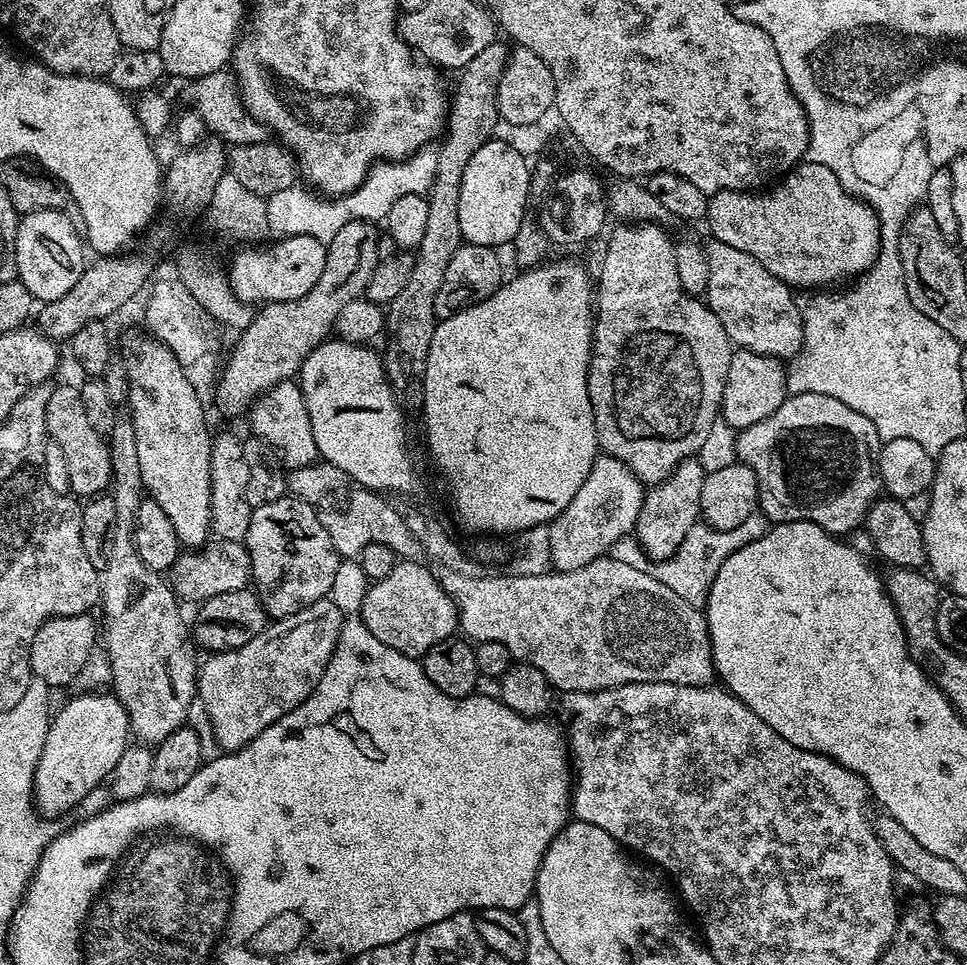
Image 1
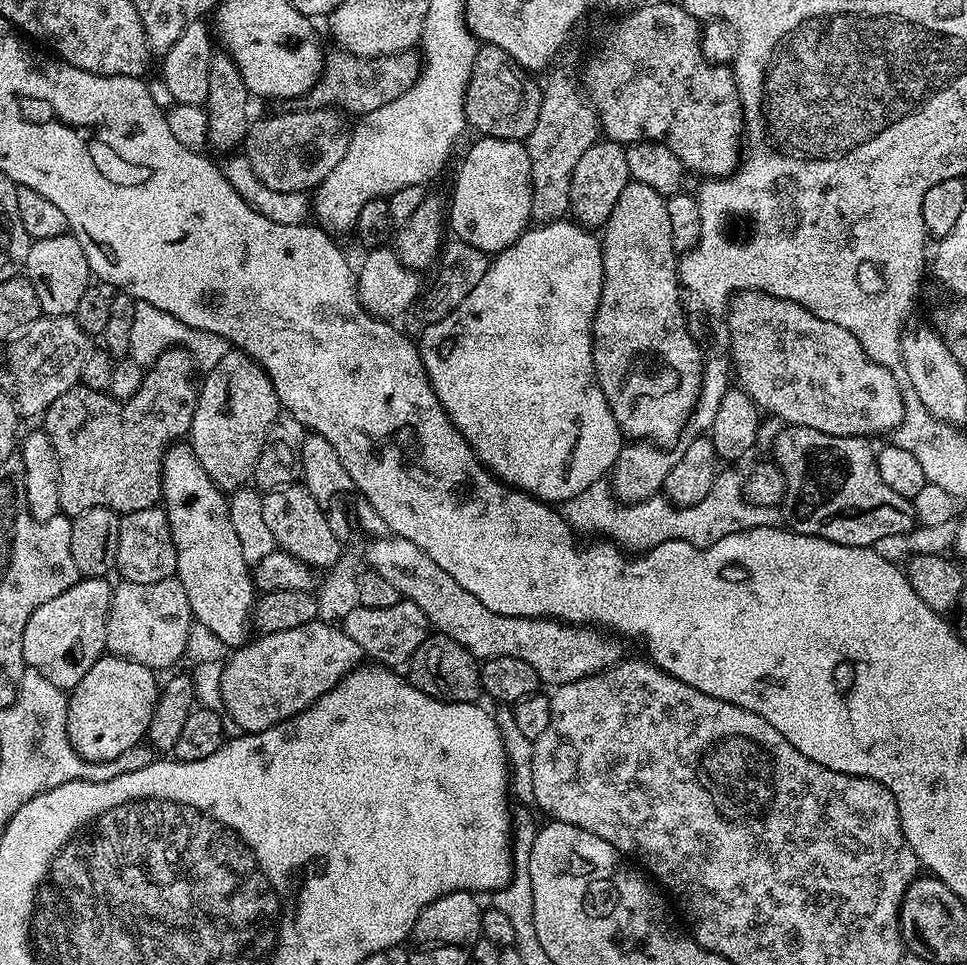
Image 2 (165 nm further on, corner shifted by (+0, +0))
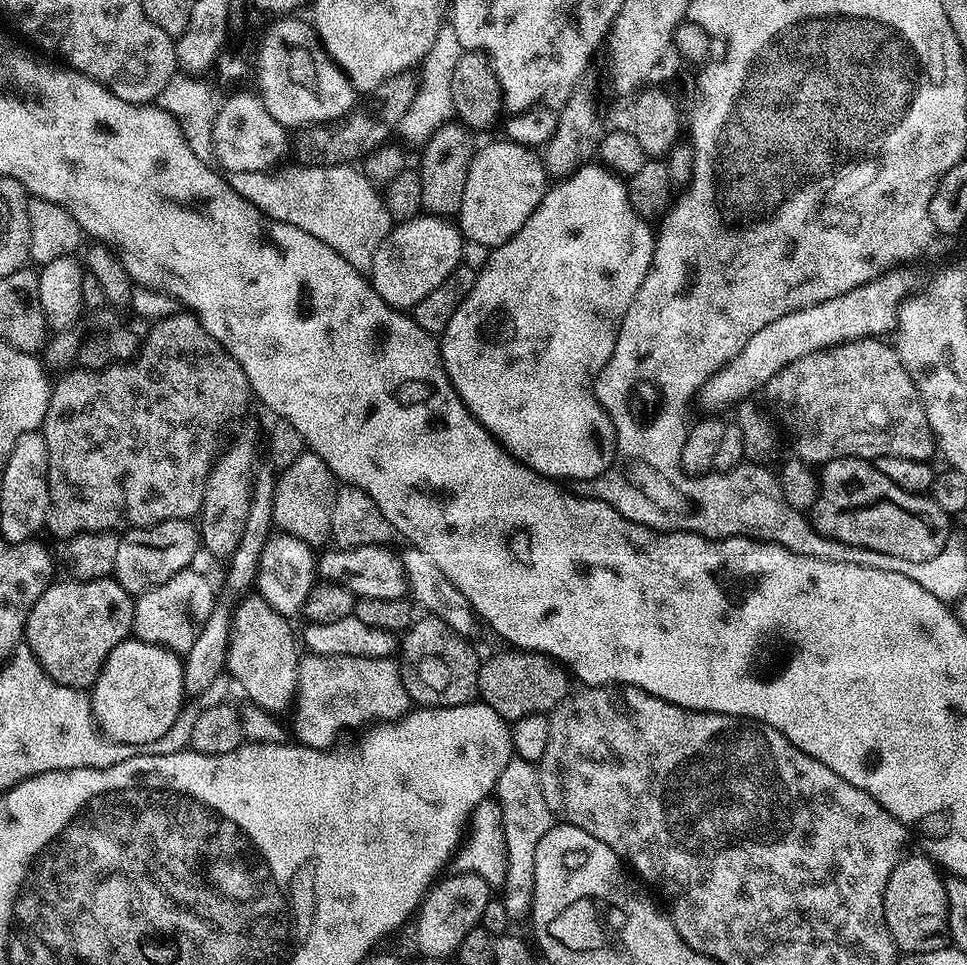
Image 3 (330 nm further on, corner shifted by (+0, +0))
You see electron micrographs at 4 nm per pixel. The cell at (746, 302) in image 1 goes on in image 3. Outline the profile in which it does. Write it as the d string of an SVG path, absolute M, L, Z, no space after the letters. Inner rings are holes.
M869 338L835 344L832 348L798 358L798 362L790 362L764 385L762 395L772 403L770 408L775 419L785 433L788 431L792 435L795 459L803 460L809 466L823 466L847 456L857 456L869 462L875 462L879 456L927 461L933 459L932 427L926 418L918 390L902 366L895 347L891 343L884 343L888 342Z

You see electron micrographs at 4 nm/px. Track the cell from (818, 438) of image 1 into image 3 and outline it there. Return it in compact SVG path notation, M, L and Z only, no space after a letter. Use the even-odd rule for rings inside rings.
M847 456L832 460L819 469L818 495L810 509L810 521L817 537L826 536L843 544L878 550L896 558L906 558L906 562L926 562L946 546L950 535L948 520L949 513L943 512L932 501L931 495L915 496L906 490L898 490L886 474L879 472L875 463Z

